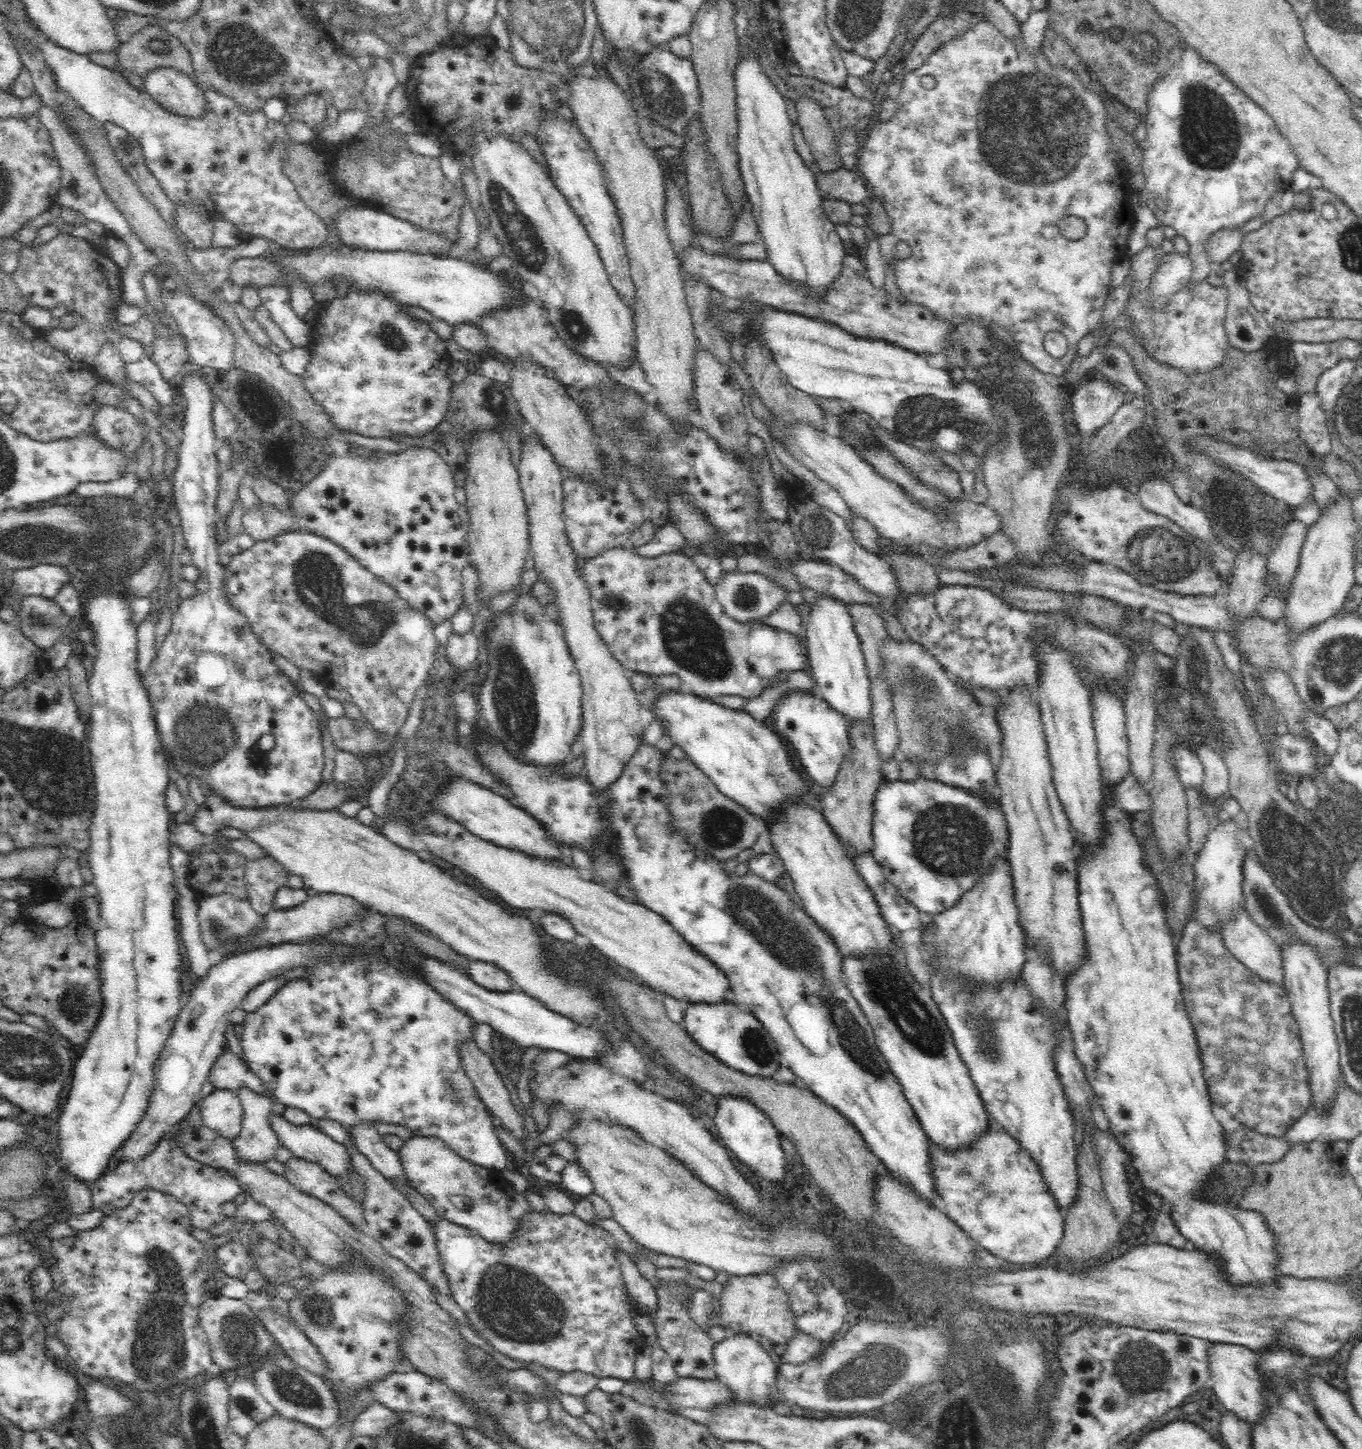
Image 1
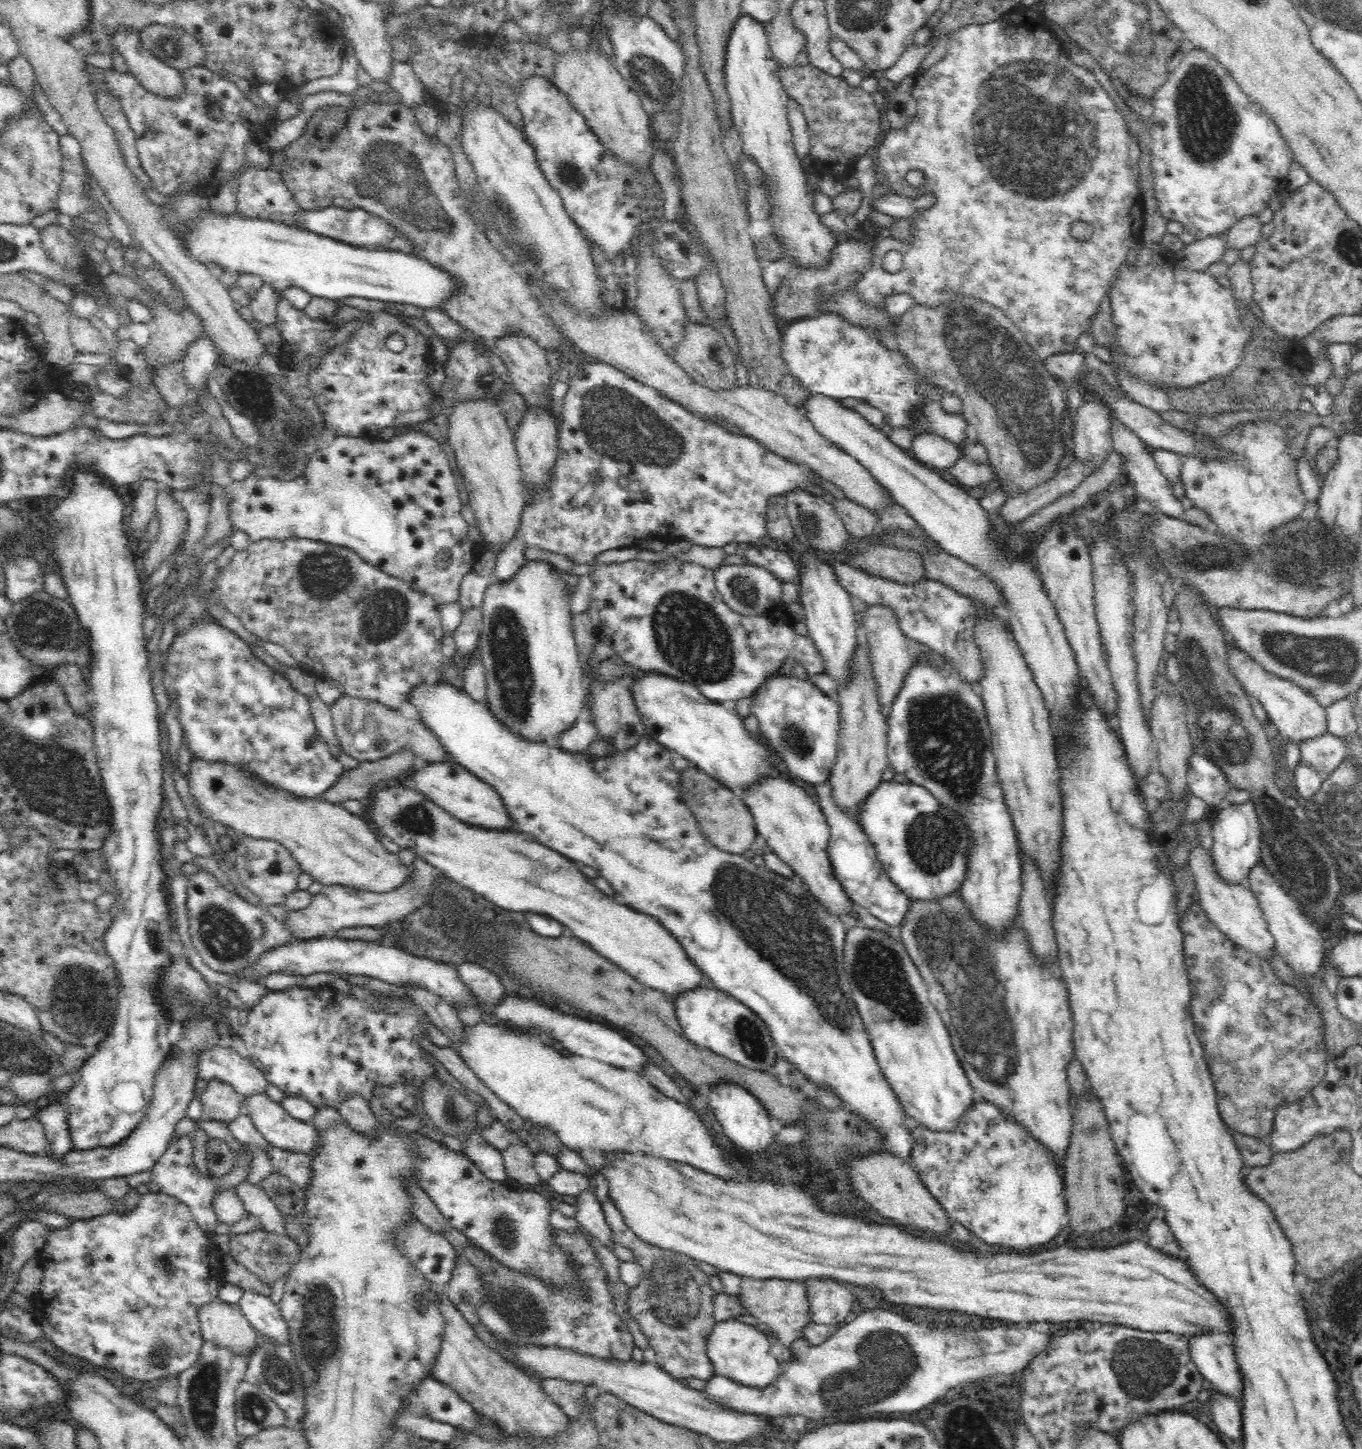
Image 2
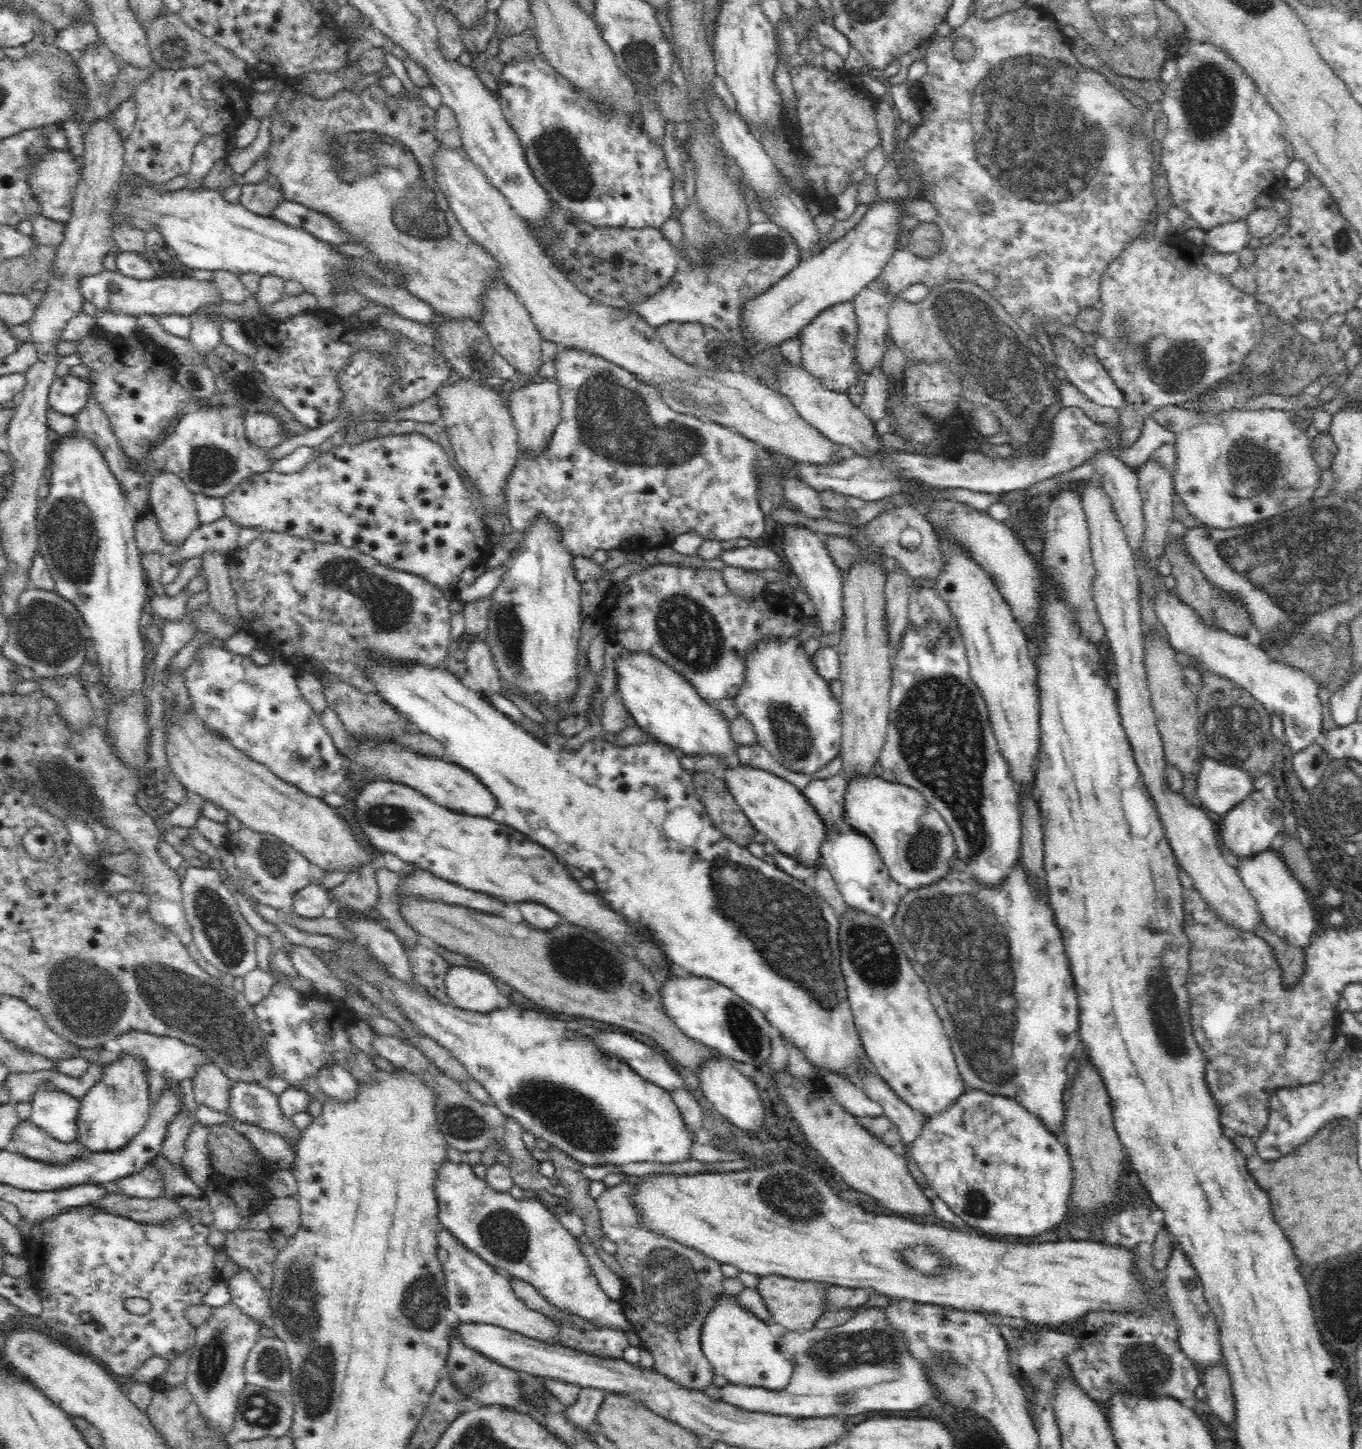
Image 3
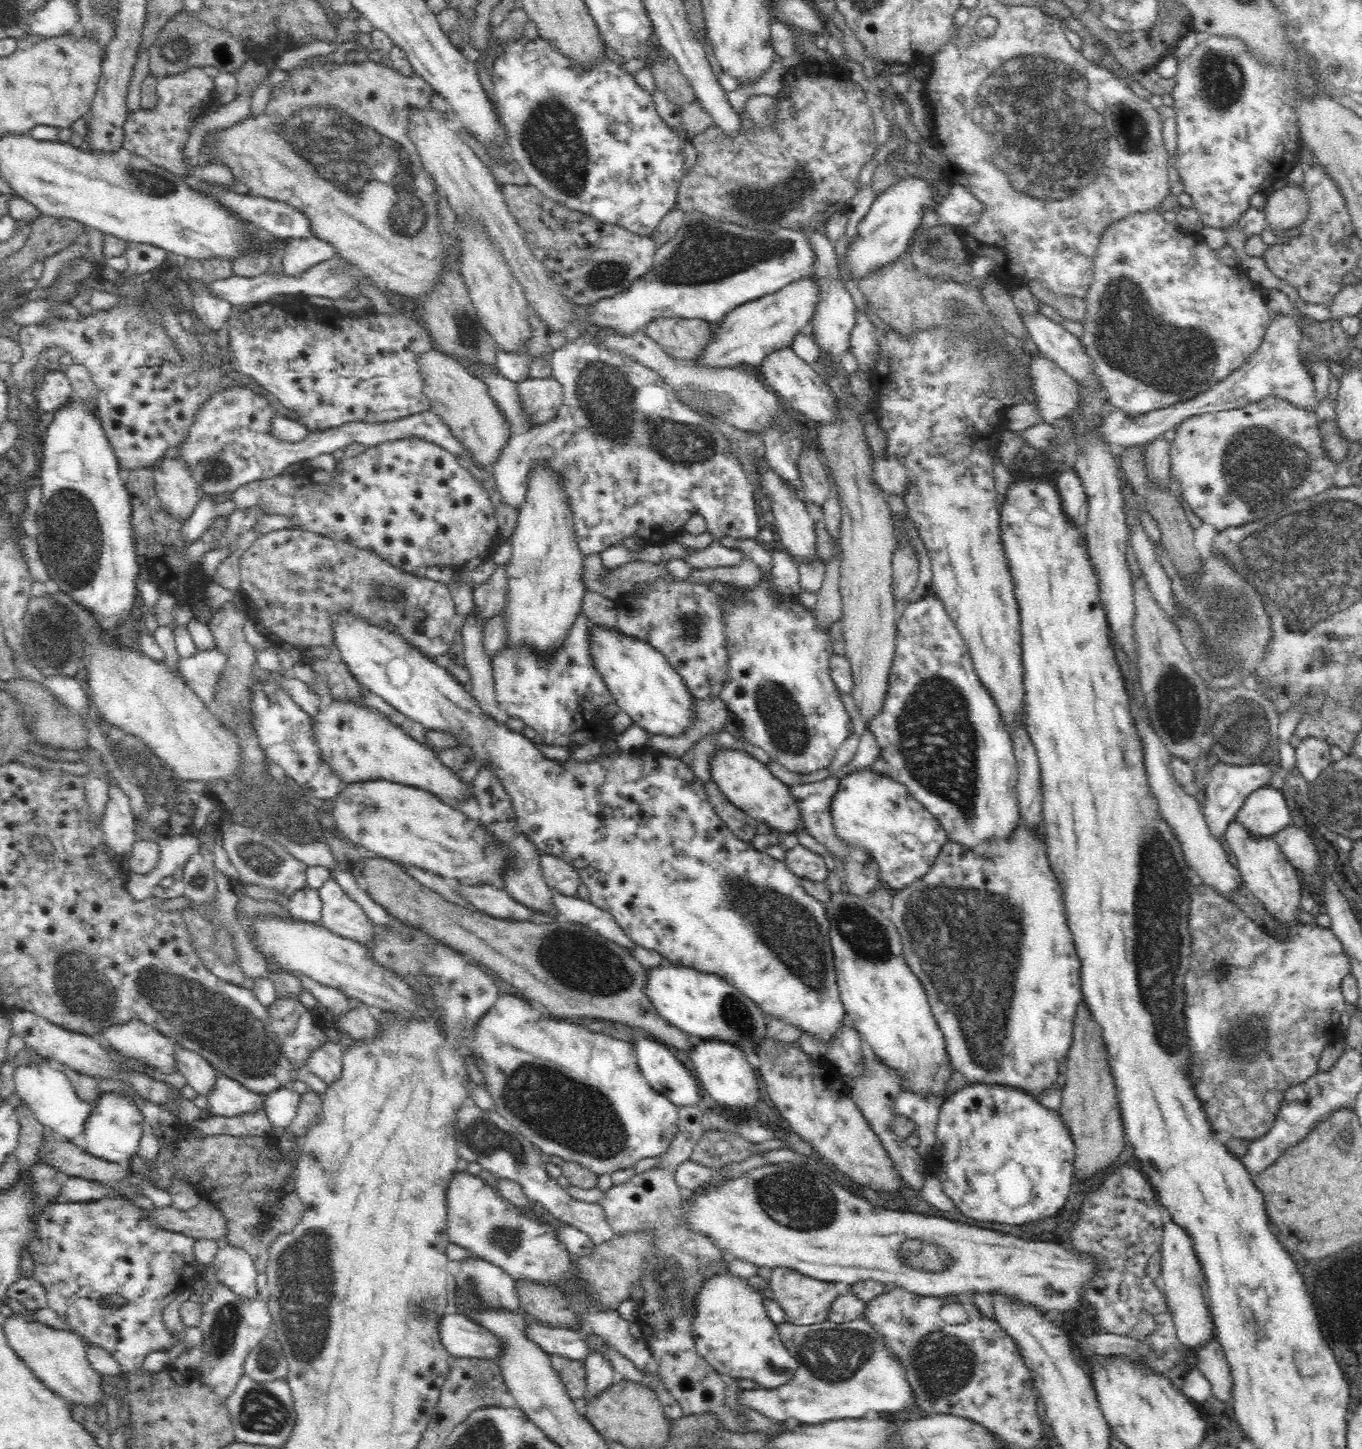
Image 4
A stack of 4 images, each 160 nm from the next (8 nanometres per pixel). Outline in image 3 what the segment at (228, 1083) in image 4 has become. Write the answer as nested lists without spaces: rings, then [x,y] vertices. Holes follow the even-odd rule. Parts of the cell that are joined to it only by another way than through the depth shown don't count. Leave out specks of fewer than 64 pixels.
[[[242,1081],[231,1083],[223,1112],[242,1122],[266,1126],[283,1136],[299,1138],[299,1130],[293,1126],[291,1119],[280,1115],[277,1095],[262,1084]]]

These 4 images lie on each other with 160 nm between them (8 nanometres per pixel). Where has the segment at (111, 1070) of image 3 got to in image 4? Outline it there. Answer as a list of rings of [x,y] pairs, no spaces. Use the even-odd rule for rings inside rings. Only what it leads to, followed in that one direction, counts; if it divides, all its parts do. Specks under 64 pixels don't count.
[[[103,1094],[96,1103],[96,1108],[89,1116],[86,1125],[86,1152],[94,1158],[112,1162],[115,1165],[131,1164],[132,1158],[140,1152],[143,1138],[143,1115],[133,1101],[124,1094]]]

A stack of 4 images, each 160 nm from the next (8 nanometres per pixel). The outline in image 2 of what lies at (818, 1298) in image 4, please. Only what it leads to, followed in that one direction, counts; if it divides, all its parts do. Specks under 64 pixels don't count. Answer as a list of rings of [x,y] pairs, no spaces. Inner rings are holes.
[[[744,1277],[741,1280],[741,1295],[751,1314],[765,1323],[779,1340],[779,1345],[789,1346],[794,1339],[804,1335],[804,1329],[812,1321],[811,1300],[809,1288],[804,1281],[788,1281],[785,1279],[770,1278],[756,1279]]]

